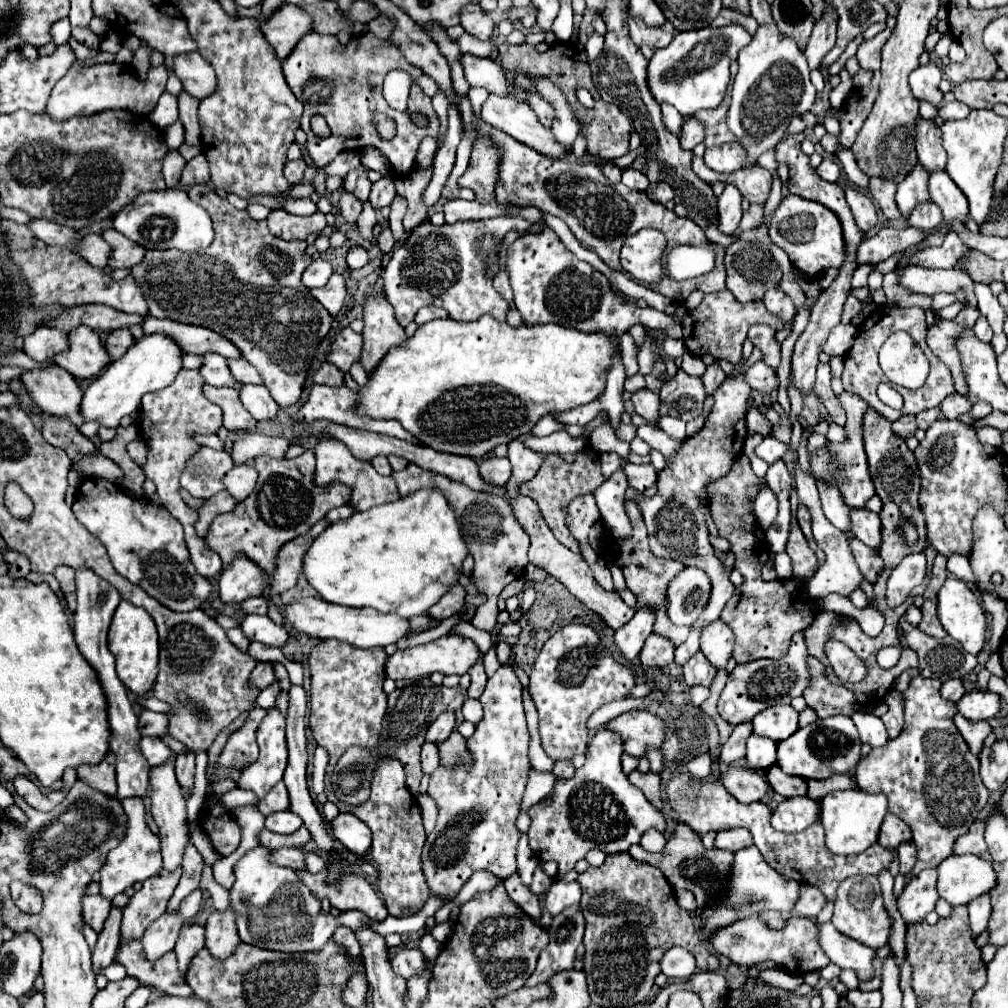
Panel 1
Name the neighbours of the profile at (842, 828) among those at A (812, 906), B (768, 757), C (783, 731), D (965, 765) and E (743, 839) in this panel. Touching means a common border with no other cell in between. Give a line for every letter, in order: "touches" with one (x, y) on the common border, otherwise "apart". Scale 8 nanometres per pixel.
A: apart
B: apart
C: apart
D: touches (877, 792)
E: apart

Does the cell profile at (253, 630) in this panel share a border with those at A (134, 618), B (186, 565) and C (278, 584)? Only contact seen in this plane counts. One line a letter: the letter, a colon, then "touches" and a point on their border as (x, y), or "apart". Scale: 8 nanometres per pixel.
A: apart
B: apart
C: apart

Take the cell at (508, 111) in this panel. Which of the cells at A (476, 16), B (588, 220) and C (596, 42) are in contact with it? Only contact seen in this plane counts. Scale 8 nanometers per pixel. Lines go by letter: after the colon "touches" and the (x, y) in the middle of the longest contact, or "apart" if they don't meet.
A: apart
B: touches (520, 141)
C: apart

